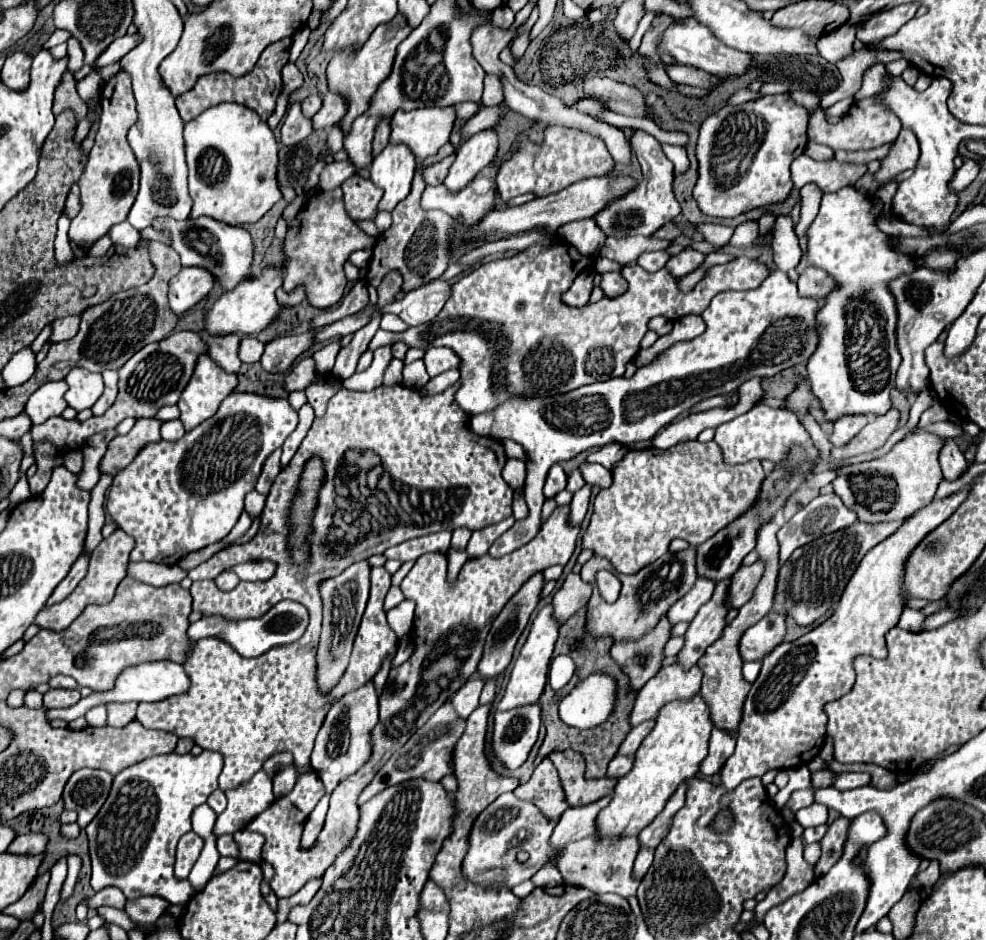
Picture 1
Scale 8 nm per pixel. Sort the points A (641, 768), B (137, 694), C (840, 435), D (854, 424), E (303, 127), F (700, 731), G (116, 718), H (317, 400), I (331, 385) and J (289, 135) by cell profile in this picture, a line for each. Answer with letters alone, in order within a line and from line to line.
A F
B
C D
E J
G
H I

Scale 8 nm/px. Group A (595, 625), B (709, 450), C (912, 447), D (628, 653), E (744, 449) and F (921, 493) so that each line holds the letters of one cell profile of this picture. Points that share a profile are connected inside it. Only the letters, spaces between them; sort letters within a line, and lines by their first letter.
A
B
C F
D
E

